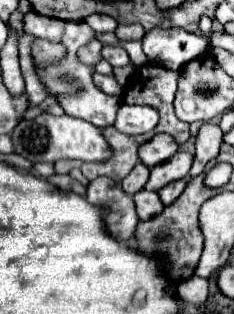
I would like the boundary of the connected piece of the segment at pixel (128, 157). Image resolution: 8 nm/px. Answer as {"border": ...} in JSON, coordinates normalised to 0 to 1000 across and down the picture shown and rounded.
{"border":[[[453,401],[436,414],[436,433],[453,439],[453,452],[479,471],[479,503],[453,516],[342,516],[342,510],[248,510],[239,548],[248,554],[291,554],[308,535],[342,535],[350,554],[376,573],[402,573],[419,561],[462,561],[479,567],[496,586],[513,586],[513,573],[581,529],[590,516],[590,465],[624,446],[650,439],[650,420],[607,427],[607,433],[547,433],[504,420],[487,401]]]}

